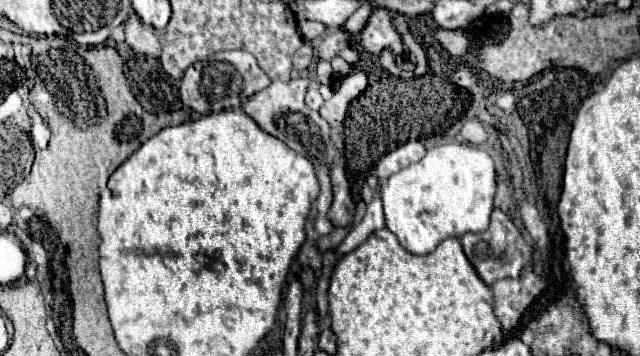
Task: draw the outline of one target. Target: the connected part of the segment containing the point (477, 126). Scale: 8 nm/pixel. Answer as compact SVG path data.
M467 121L461 127L461 137L473 145L483 145L487 143L487 133L479 121Z

